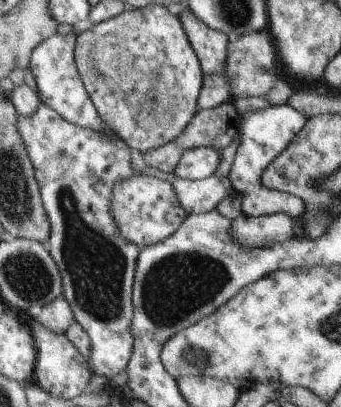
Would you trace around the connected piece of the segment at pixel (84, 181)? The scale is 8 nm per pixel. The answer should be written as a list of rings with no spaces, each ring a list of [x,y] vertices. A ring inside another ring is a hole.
[[[43,101],[30,116],[19,115],[18,130],[34,163],[42,198],[52,223],[52,234],[47,246],[65,281],[66,300],[73,308],[75,320],[90,334],[91,371],[104,379],[110,379],[127,370],[134,355],[134,276],[141,247],[119,232],[120,227],[112,212],[114,187],[138,175],[133,167],[132,147],[121,138],[110,138],[95,128],[83,128],[67,121]]]

